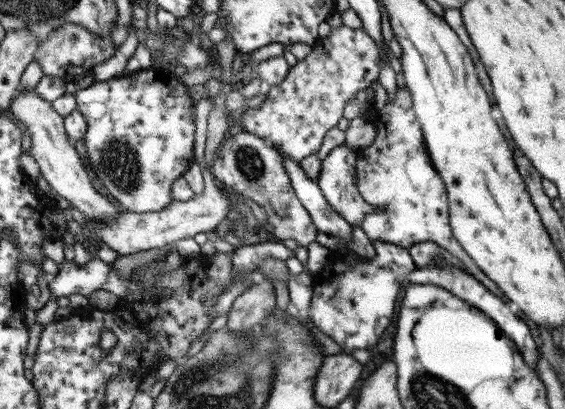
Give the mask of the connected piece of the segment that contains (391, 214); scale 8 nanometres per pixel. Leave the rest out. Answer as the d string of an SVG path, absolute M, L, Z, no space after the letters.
M406 86L396 87L394 96L391 100L387 99L381 110L374 109L369 113L375 127L375 138L370 147L356 150L357 184L364 201L377 208L377 211L366 215L362 229L374 243L396 244L406 248L420 242L436 243L457 257L468 273L495 296L500 289L474 265L452 236L444 183L428 155L429 151L412 107L409 89Z

